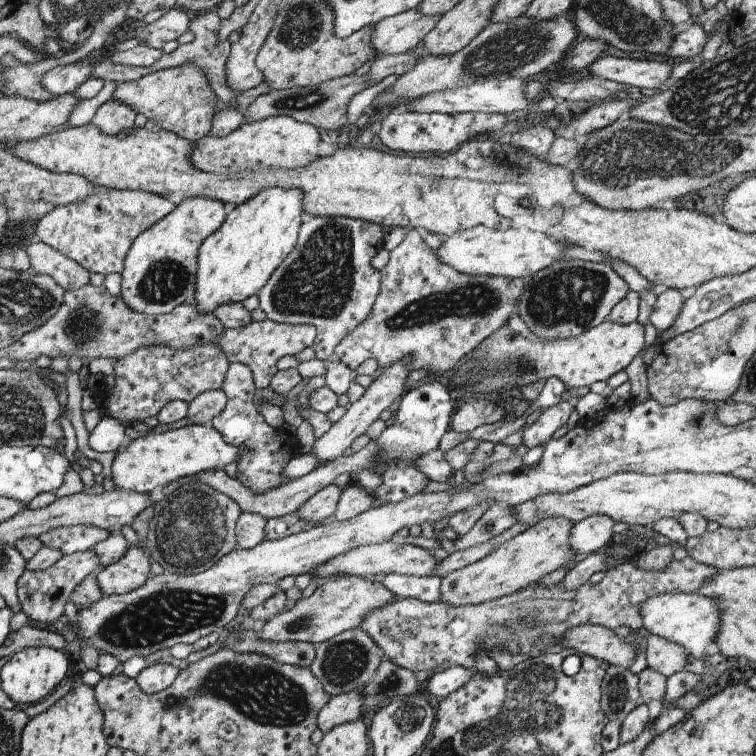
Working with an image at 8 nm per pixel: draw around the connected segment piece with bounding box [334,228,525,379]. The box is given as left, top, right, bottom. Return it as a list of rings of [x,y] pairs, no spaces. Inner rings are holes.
[[[408,228],[404,240],[390,251],[390,258],[388,263],[381,269],[381,285],[378,296],[374,301],[374,306],[372,307],[371,313],[358,325],[351,333],[345,334],[342,341],[336,345],[334,358],[338,358],[346,366],[349,366],[352,370],[356,370],[364,360],[368,358],[374,358],[378,360],[379,367],[383,370],[393,365],[393,362],[399,361],[404,357],[410,357],[413,370],[425,368],[426,370],[431,370],[431,374],[427,379],[435,379],[440,376],[444,371],[450,370],[456,366],[456,362],[465,358],[470,352],[472,352],[484,339],[488,338],[498,329],[500,329],[504,324],[507,323],[510,318],[510,314],[515,312],[519,298],[522,294],[523,288],[525,287],[525,282],[523,279],[511,279],[504,277],[491,277],[486,275],[467,275],[466,273],[458,272],[455,268],[445,265],[440,262],[440,259],[435,255],[434,250],[432,250],[426,242],[423,240],[422,231],[416,228]]]

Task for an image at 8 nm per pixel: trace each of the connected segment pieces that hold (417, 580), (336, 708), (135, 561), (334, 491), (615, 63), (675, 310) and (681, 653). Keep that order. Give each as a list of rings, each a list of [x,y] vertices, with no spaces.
[[[386,575],[382,584],[394,597],[405,599],[414,597],[429,603],[442,601],[441,578],[436,575],[419,577],[416,575]]]
[[[352,689],[346,694],[334,695],[318,713],[318,728],[326,734],[335,726],[348,721],[355,721],[363,717],[364,705],[365,694],[358,689]]]
[[[140,545],[129,549],[115,563],[97,573],[97,582],[104,595],[121,595],[142,586],[152,575],[152,560]]]
[[[334,483],[325,486],[297,510],[300,518],[310,524],[312,521],[322,522],[334,515],[343,490]]]
[[[605,55],[590,66],[590,76],[616,81],[629,87],[663,88],[670,83],[674,63],[662,60],[639,60]]]
[[[667,289],[657,296],[649,321],[658,333],[669,330],[684,306],[684,298],[678,289]]]
[[[648,634],[646,644],[647,666],[669,677],[682,671],[686,664],[687,653],[683,646],[667,638]]]

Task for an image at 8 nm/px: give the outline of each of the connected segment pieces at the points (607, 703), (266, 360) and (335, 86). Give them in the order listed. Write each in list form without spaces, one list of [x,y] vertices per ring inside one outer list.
[[[611,664],[601,682],[602,710],[610,721],[622,722],[640,704],[639,675]]]
[[[266,318],[262,321],[250,321],[239,329],[224,327],[218,345],[227,354],[230,363],[242,363],[250,367],[254,384],[259,391],[268,388],[271,378],[278,372],[276,362],[286,354],[294,356],[304,348],[312,347],[316,333],[317,328],[314,325],[277,323]]]
[[[352,73],[351,75],[323,82],[313,88],[292,87],[291,89],[272,89],[268,94],[258,96],[246,109],[246,112],[244,112],[245,122],[262,120],[274,115],[288,115],[300,122],[313,124],[317,129],[336,130],[336,128],[347,124],[346,110],[348,110],[348,104],[350,104],[350,100],[352,100],[352,96],[358,94],[358,92],[362,92],[364,88],[368,87],[369,78],[366,75],[357,76],[355,73]]]

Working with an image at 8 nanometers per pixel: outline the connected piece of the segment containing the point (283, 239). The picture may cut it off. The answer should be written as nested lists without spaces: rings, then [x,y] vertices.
[[[268,187],[237,205],[222,226],[204,240],[197,256],[196,290],[192,298],[203,313],[218,305],[242,302],[268,282],[270,275],[295,249],[301,229],[303,190]]]

